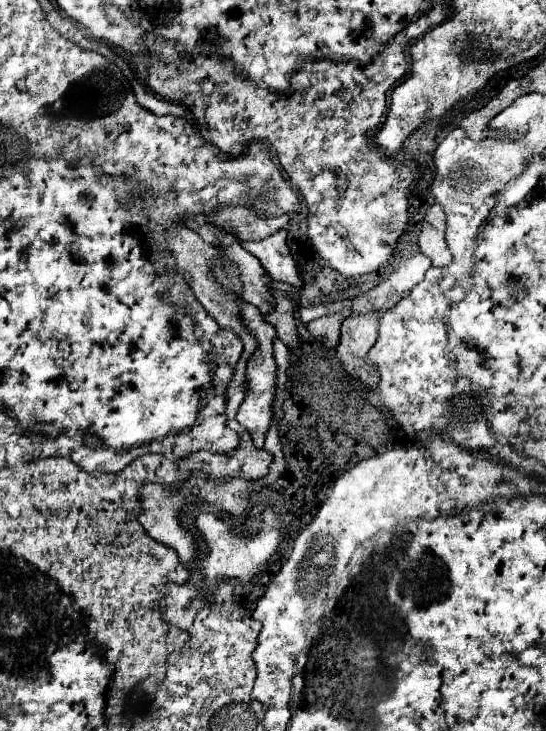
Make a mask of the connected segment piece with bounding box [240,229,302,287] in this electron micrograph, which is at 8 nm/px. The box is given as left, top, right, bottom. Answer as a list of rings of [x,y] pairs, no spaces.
[[[286,229],[276,231],[272,237],[264,237],[260,241],[244,241],[240,239],[240,245],[252,253],[254,257],[260,259],[262,267],[268,271],[268,275],[272,275],[274,279],[286,281],[294,287],[300,287],[300,275],[296,269],[296,261],[290,255],[290,249],[286,245]]]

